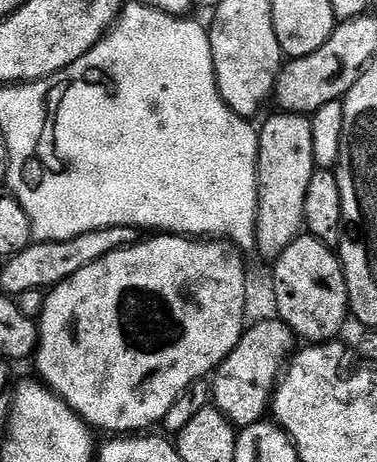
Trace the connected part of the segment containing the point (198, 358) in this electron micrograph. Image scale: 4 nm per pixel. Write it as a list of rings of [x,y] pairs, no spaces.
[[[153,235],[150,241],[138,245],[119,247],[95,263],[87,263],[83,271],[75,271],[63,283],[48,290],[45,306],[39,318],[40,341],[35,352],[40,380],[58,397],[71,406],[94,430],[106,429],[109,435],[137,435],[149,431],[153,424],[164,422],[171,403],[187,391],[191,383],[208,378],[231,355],[247,328],[245,321],[245,296],[249,293],[249,281],[245,278],[245,261],[234,246],[216,239],[190,239],[180,235]]]

